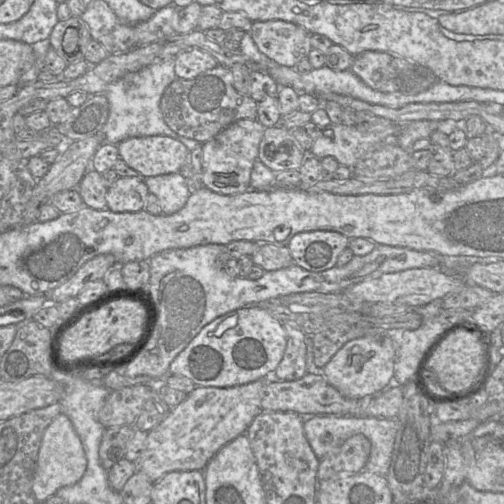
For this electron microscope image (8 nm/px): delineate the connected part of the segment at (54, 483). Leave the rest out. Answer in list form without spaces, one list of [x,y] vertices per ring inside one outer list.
[[[59,414],[46,428],[41,440],[32,486],[36,501],[44,503],[60,488],[76,484],[86,469],[87,458],[82,442],[70,419],[65,414]]]

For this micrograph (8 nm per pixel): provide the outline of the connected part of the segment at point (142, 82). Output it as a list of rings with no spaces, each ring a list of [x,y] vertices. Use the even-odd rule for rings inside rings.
[[[167,58],[137,72],[128,73],[107,87],[105,95],[110,103],[110,113],[102,130],[104,143],[117,145],[131,137],[164,135],[180,141],[190,152],[201,147],[202,143],[178,135],[163,119],[160,101],[167,86],[177,79],[174,68],[174,58]]]

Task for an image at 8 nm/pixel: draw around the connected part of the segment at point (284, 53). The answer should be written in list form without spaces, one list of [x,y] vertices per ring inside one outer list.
[[[255,21],[249,33],[258,49],[281,66],[294,67],[312,50],[311,33],[292,22]]]

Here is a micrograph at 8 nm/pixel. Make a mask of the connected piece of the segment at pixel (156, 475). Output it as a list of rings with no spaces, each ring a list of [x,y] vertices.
[[[268,378],[229,388],[196,387],[170,414],[148,432],[146,449],[134,461],[137,472],[156,483],[172,471],[202,470],[215,454],[244,434],[262,411],[262,391]]]

